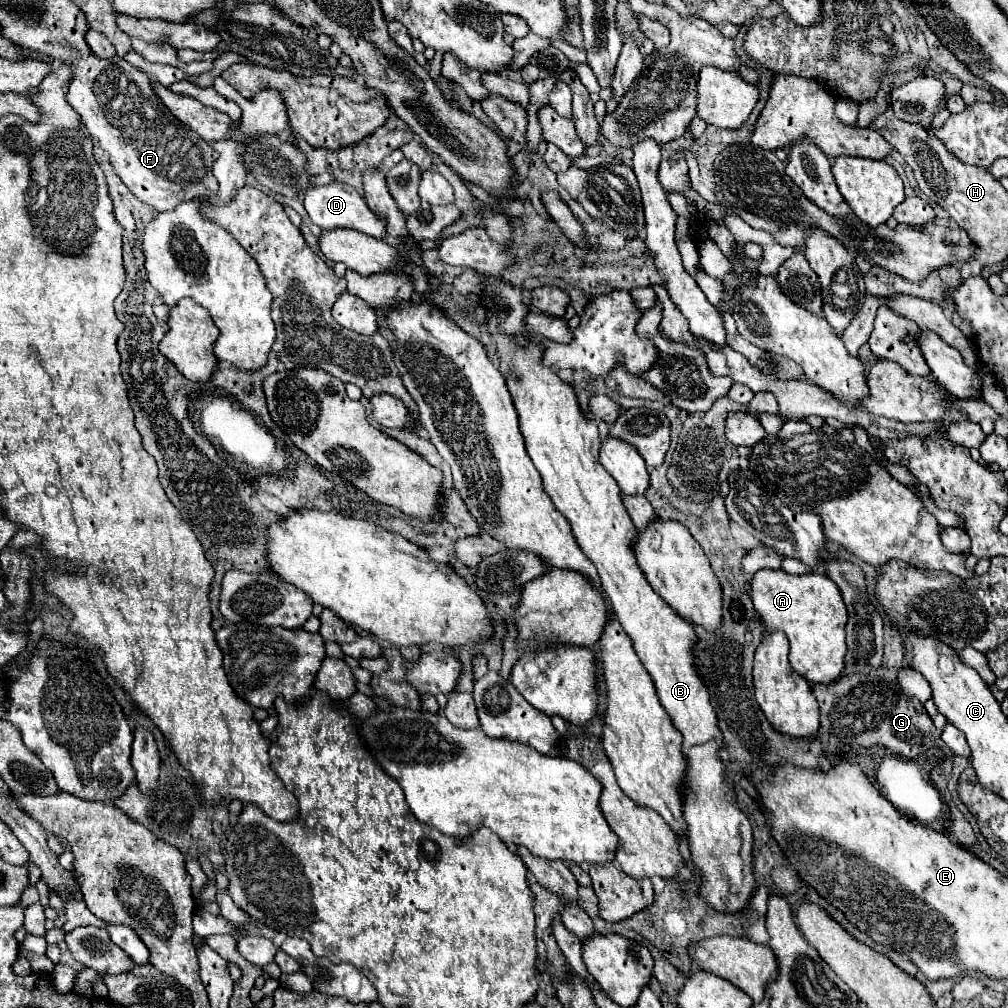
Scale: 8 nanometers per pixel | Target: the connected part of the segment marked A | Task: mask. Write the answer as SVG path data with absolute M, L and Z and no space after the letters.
M762 569L752 581L752 603L768 631L784 631L790 641L790 665L808 683L836 683L844 671L846 655L846 623L848 611L844 607L840 589L822 573L790 575L786 571Z

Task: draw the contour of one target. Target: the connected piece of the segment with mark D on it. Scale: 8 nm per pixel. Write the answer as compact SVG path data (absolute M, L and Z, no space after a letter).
M346 183L310 187L310 191L306 191L306 195L304 195L304 209L308 211L312 223L316 223L324 231L336 229L336 227L346 227L346 229L356 229L360 233L372 235L376 239L384 239L386 237L386 221L384 221L384 217L380 217L374 211L370 211L370 207L366 205L364 197L360 197L356 193L356 189L346 185Z

